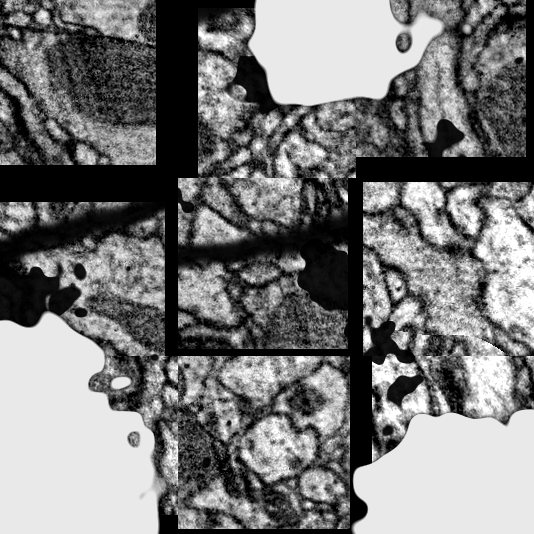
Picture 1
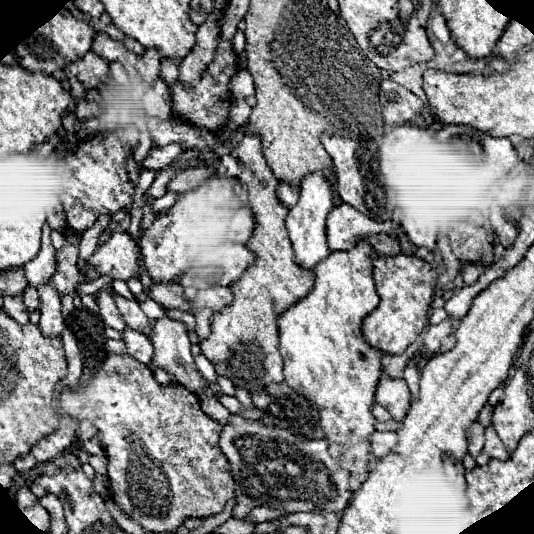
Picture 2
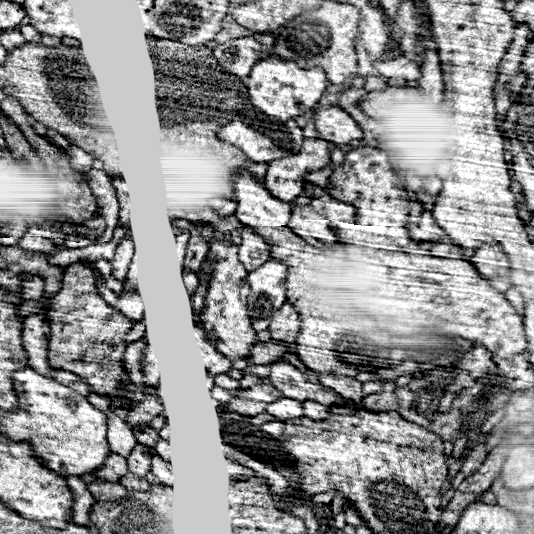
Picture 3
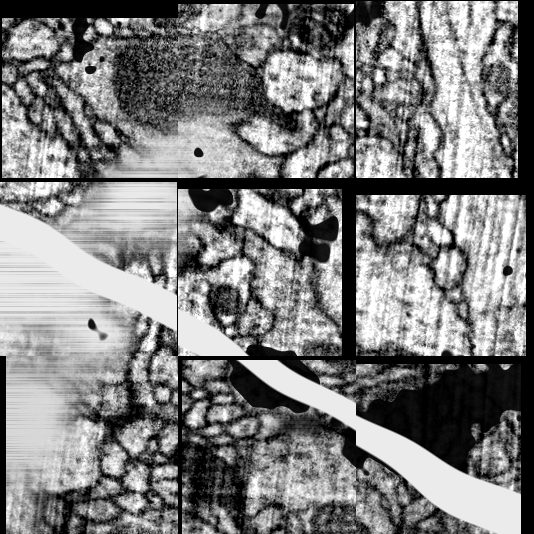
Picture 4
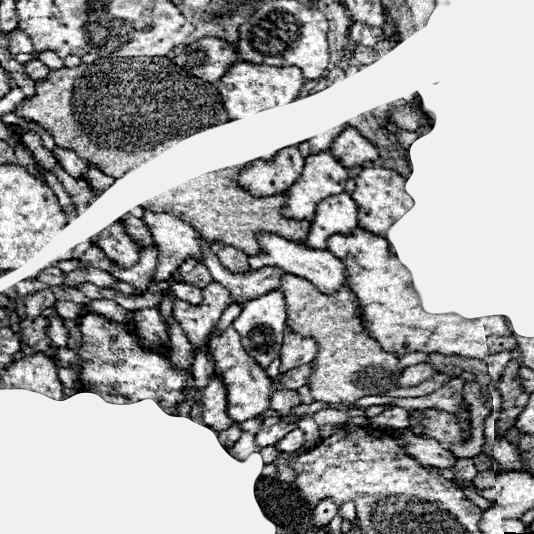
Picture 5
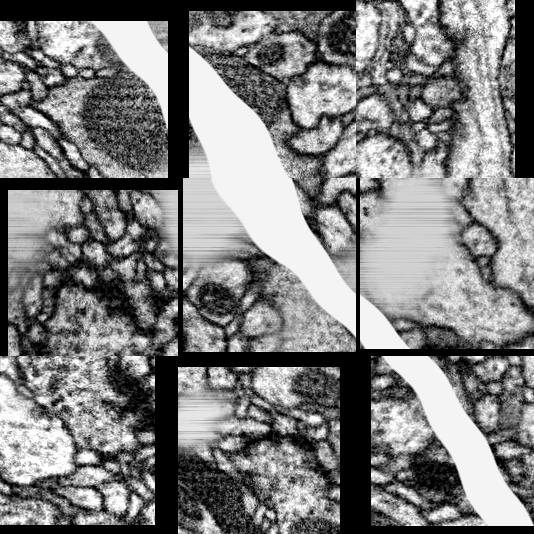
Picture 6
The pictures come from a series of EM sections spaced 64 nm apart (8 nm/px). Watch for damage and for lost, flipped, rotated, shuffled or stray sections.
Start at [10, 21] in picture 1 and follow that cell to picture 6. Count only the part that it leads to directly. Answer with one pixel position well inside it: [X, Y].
[51, 77]

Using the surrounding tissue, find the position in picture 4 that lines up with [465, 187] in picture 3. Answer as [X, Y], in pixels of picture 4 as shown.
[464, 171]

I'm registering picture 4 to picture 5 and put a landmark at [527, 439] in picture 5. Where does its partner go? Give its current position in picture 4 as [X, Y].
[484, 466]

